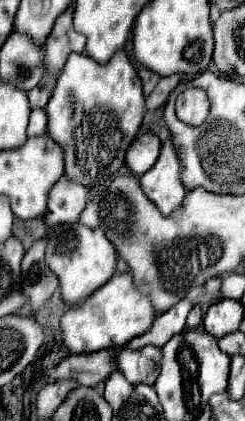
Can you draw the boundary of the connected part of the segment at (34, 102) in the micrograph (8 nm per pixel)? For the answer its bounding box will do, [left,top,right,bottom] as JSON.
[28,87,50,109]

